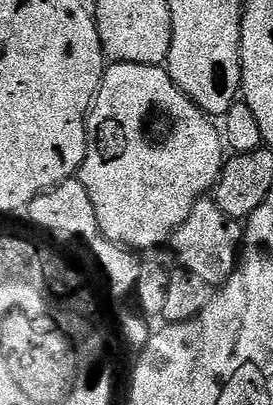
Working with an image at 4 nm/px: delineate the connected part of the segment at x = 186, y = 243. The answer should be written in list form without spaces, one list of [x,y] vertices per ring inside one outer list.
[[[206,196],[197,201],[195,208],[191,208],[191,216],[187,216],[187,220],[183,220],[180,228],[173,233],[171,247],[173,246],[173,254],[177,257],[176,265],[180,269],[192,274],[206,287],[217,288],[233,275],[239,257],[239,247],[242,245],[241,238],[243,242],[242,223],[227,216],[227,212],[223,212],[212,197]]]

